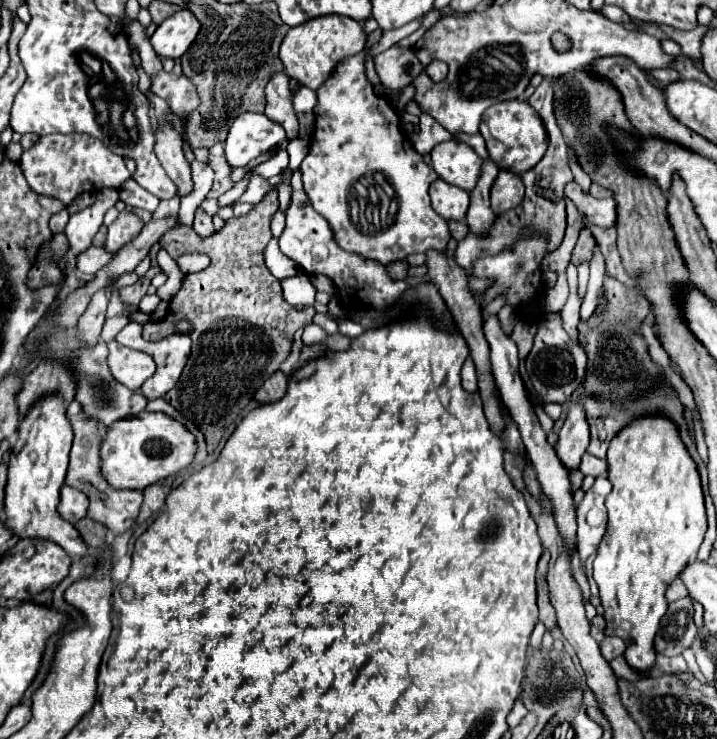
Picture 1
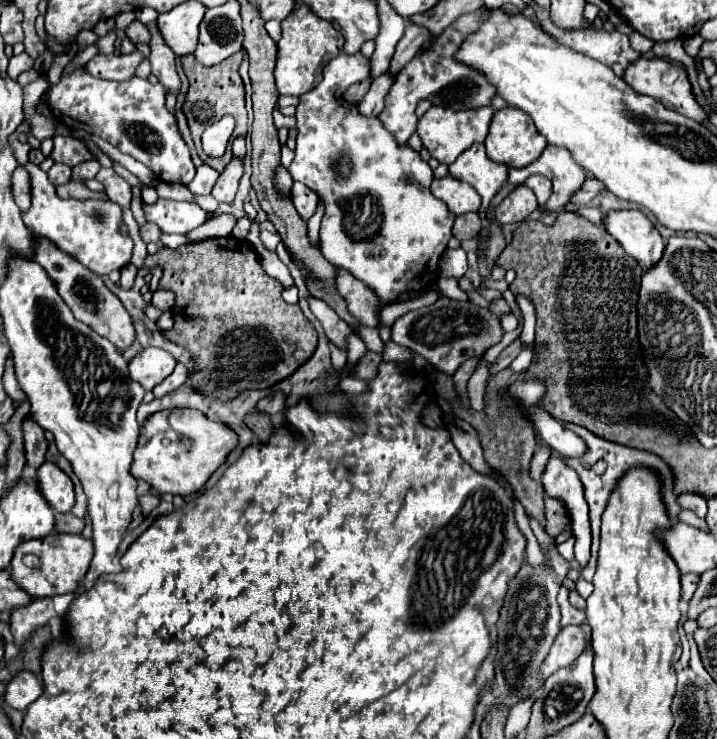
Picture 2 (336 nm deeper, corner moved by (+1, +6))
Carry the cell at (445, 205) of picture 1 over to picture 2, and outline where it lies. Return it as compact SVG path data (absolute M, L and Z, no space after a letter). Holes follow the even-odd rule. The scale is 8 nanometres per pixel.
M447 175L443 179L433 179L431 193L437 199L445 201L447 207L455 215L477 211L479 205L481 205L481 197L477 195L477 191L471 185L467 185L467 183L463 183L459 179L453 179L451 175Z

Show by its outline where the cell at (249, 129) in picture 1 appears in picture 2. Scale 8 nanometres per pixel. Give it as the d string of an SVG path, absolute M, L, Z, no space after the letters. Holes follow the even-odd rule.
M203 163L203 165L197 167L197 173L195 173L193 181L191 181L187 187L189 187L191 193L207 195L207 193L211 193L211 189L213 189L217 177L219 177L219 171L215 171L213 167L209 167L209 165Z

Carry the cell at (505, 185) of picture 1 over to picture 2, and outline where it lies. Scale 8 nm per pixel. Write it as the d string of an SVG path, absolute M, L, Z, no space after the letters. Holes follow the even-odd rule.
M517 185L505 199L503 203L495 209L495 219L501 225L507 223L521 223L527 215L531 215L537 209L537 199L535 193L525 187L525 185Z

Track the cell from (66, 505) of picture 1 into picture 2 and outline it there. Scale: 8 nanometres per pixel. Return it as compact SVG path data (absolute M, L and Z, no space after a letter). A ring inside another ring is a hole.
M45 461L37 469L37 483L53 511L69 513L73 509L73 505L75 505L73 481L55 463Z

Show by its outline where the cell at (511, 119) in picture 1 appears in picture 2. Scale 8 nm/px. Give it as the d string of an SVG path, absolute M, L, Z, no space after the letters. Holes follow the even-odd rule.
M503 107L503 109L495 111L495 115L491 119L485 147L487 147L487 157L493 159L495 163L503 163L507 167L527 167L529 163L539 159L539 155L547 147L547 141L535 129L535 125L531 125L531 117L527 117L527 113L523 113L521 109L515 109L515 107Z

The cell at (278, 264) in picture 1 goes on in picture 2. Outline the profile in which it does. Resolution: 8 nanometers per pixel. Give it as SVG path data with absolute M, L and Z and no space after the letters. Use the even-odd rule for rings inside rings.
M349 335L347 339L349 339L347 341L347 359L349 359L349 363L357 363L359 357L365 355L367 347L365 347L365 343L357 335Z

